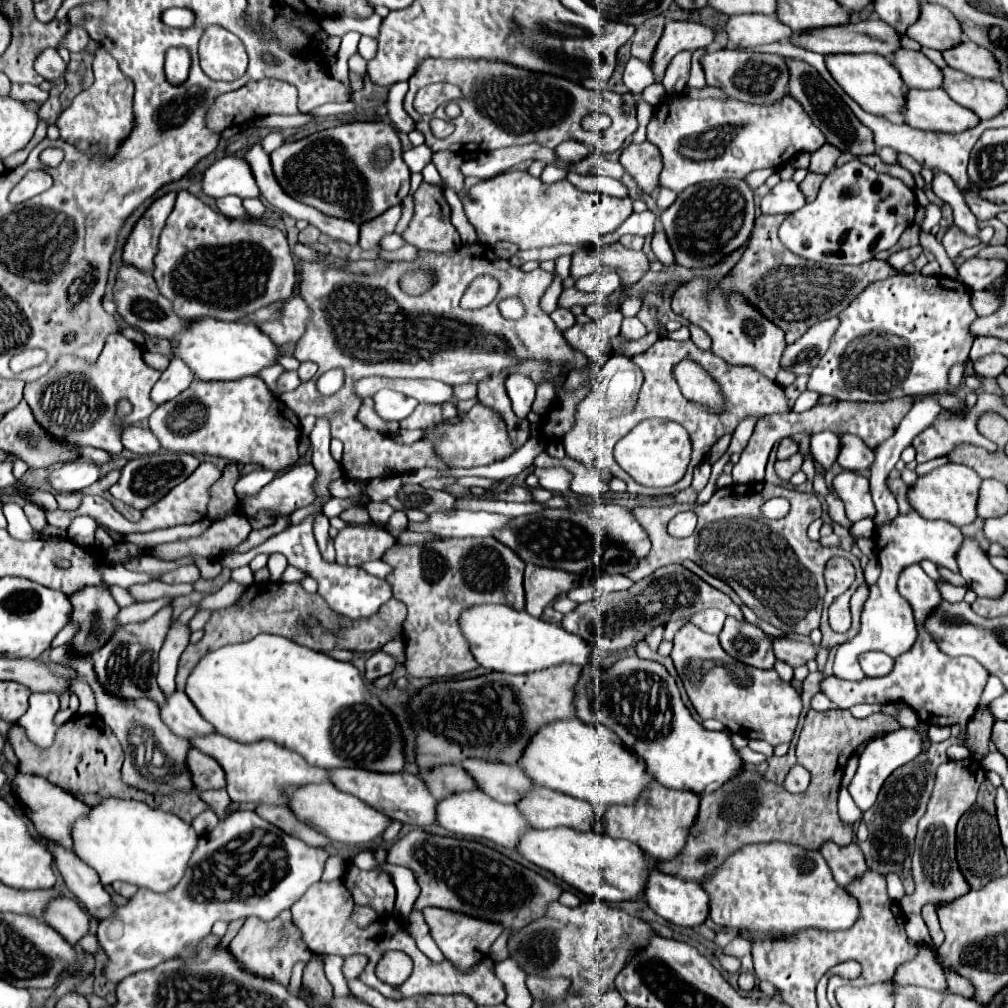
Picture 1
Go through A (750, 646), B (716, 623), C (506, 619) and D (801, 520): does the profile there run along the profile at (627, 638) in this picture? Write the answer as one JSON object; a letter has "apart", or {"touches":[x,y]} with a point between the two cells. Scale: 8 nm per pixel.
{"A":{"touches":[735,617]},"B":{"touches":[709,608]},"C":{"touches":[576,635]},"D":{"touches":[658,569]}}

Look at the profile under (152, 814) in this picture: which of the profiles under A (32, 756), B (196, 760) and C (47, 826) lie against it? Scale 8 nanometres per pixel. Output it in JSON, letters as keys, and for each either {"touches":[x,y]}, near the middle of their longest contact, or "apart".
{"A":{"touches":[147,805]},"B":"apart","C":{"touches":[73,826]}}

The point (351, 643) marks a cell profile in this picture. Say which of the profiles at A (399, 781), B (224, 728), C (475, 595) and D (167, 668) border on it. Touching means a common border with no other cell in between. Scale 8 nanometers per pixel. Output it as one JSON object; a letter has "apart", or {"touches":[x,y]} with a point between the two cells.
{"A":"apart","B":{"touches":[251,639]},"C":{"touches":[406,610]},"D":{"touches":[177,668]}}

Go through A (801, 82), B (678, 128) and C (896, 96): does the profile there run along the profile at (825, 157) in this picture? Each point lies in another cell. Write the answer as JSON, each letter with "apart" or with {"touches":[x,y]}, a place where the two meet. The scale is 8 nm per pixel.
{"A":{"touches":[834,145]},"B":{"touches":[819,148]},"C":"apart"}

